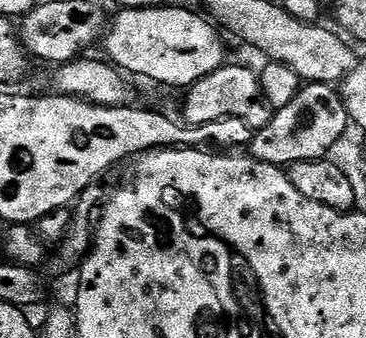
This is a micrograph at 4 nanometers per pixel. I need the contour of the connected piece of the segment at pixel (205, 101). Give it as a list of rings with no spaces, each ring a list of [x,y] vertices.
[[[224,63],[208,77],[203,77],[196,85],[186,90],[187,98],[183,101],[182,120],[187,125],[204,125],[230,117],[240,117],[249,123],[253,130],[265,127],[272,115],[272,108],[263,100],[263,92],[259,86],[258,72],[253,68],[246,69],[243,65]]]

